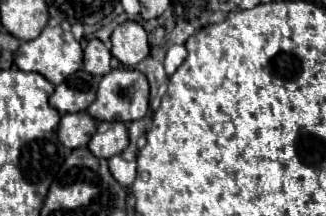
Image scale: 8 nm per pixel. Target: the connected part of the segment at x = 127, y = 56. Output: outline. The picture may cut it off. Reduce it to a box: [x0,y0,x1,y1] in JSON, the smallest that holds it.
[111,21,149,67]

